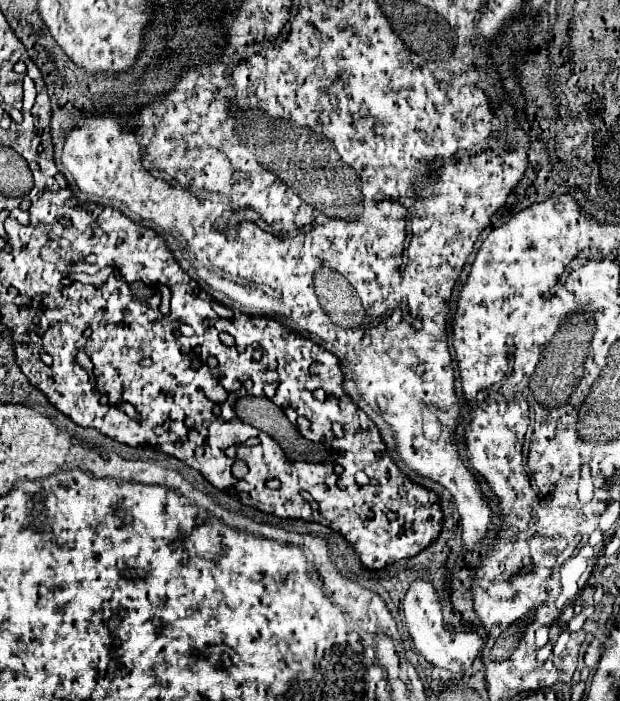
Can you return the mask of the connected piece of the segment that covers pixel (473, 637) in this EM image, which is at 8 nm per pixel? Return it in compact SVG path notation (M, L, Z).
M415 579L403 599L403 613L405 623L409 629L409 635L413 637L415 649L423 653L423 657L433 663L435 667L443 667L447 671L465 671L473 665L477 659L483 637L475 631L461 631L461 633L447 633L443 629L443 617L441 617L441 599L437 597L437 591L433 589L431 579Z

